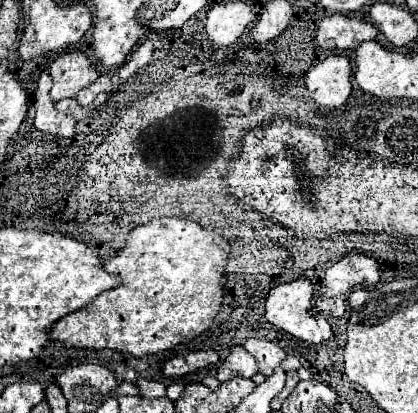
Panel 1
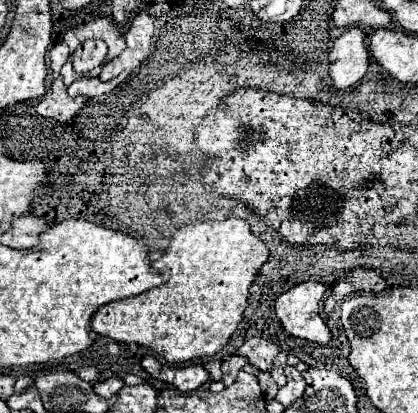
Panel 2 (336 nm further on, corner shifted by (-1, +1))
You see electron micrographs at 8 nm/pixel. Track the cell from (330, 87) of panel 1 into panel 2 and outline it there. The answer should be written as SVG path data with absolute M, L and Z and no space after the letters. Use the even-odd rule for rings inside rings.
M358 27L346 29L336 41L328 55L328 75L334 79L336 89L348 89L366 75L368 51L364 47L364 35Z

